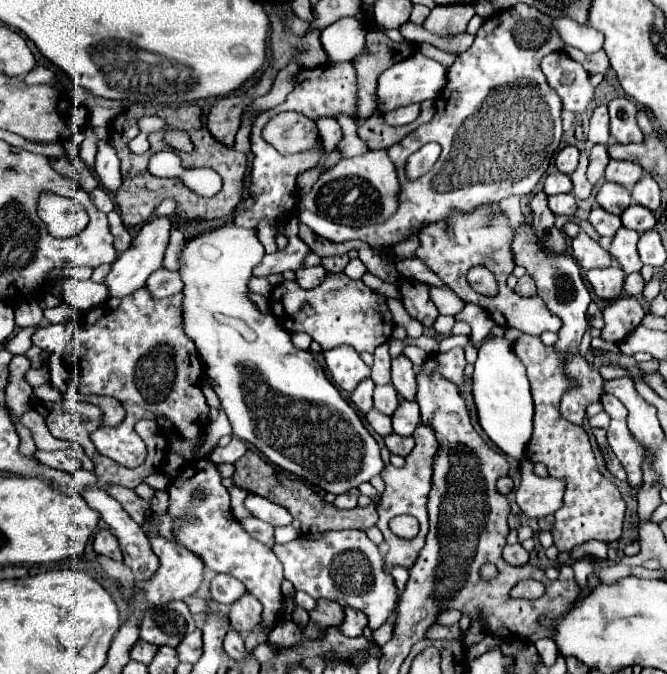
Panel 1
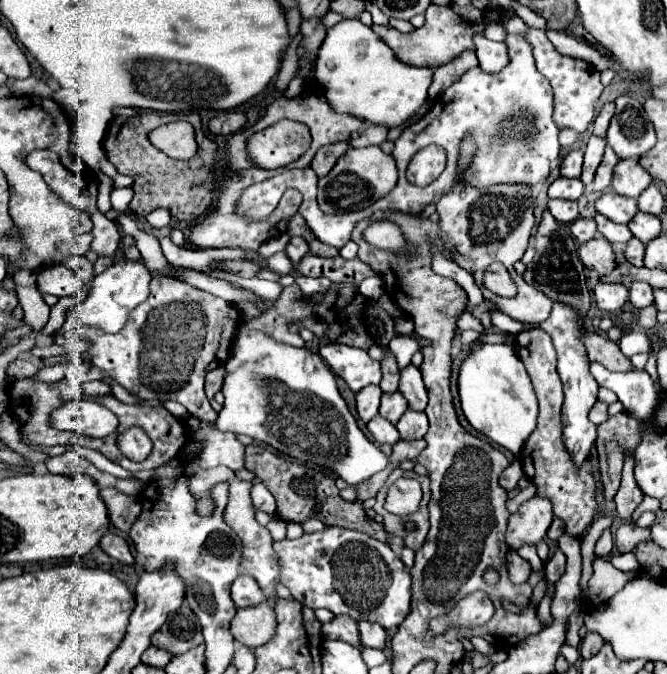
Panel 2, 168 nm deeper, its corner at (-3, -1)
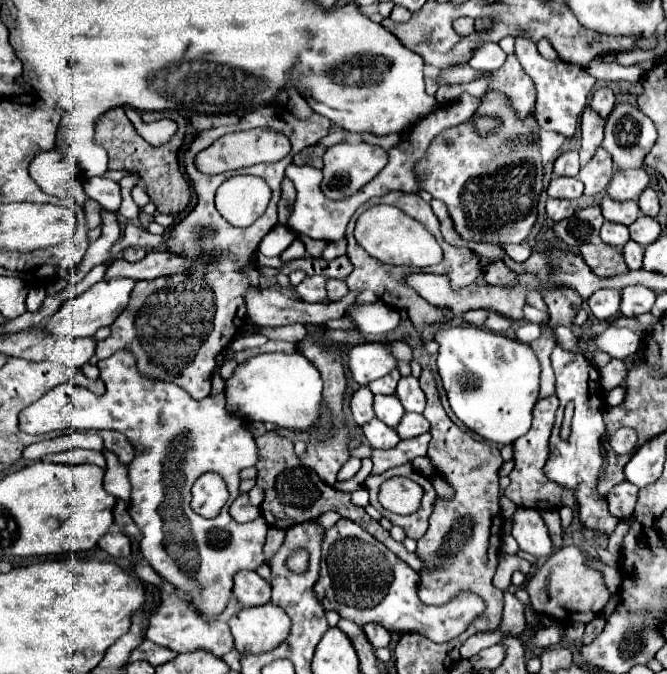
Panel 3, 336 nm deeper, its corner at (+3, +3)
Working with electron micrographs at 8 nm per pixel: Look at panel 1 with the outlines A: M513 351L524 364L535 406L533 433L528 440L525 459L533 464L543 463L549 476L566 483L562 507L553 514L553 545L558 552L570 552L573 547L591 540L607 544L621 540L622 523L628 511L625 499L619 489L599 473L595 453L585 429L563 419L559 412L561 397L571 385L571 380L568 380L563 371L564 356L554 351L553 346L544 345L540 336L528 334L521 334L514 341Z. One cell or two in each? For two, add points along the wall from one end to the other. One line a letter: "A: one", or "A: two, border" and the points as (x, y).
A: one

